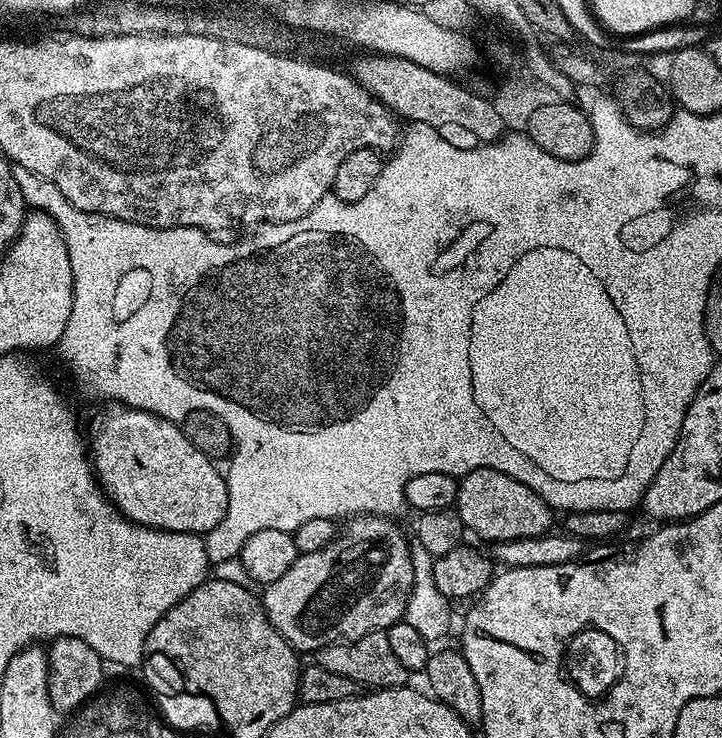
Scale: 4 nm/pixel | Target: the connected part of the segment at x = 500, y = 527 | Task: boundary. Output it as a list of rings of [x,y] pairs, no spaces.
[[[493,468],[474,470],[470,474],[459,477],[460,489],[456,495],[454,511],[459,514],[465,529],[487,542],[501,540],[521,540],[522,538],[538,538],[547,536],[553,531],[552,515],[554,509],[530,486],[510,478],[510,474],[502,474]]]

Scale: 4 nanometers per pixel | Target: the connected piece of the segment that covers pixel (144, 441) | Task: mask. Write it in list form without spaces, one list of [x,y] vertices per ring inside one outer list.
[[[115,402],[104,407],[108,408],[102,409],[92,424],[90,459],[96,479],[112,505],[144,529],[189,534],[214,530],[228,505],[225,473],[184,437],[177,421]]]

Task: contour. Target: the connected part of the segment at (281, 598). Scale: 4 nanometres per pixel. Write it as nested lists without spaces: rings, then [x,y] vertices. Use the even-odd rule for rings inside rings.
[[[361,514],[347,521],[348,529],[341,531],[335,540],[322,550],[314,550],[313,552],[305,552],[297,555],[294,566],[290,566],[290,570],[286,570],[286,574],[282,574],[282,578],[278,578],[278,582],[267,585],[262,592],[262,603],[266,614],[270,618],[270,622],[278,630],[278,634],[282,634],[282,638],[286,638],[286,642],[291,648],[295,648],[297,653],[315,654],[320,649],[330,646],[331,644],[349,644],[358,638],[362,638],[371,632],[383,632],[392,624],[397,624],[399,620],[404,619],[404,611],[406,610],[406,602],[410,598],[410,590],[414,582],[414,566],[412,565],[412,550],[410,540],[404,537],[402,529],[396,525],[395,519],[387,516],[370,516]]]

